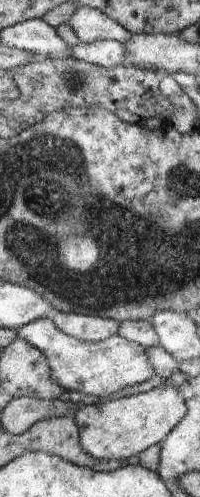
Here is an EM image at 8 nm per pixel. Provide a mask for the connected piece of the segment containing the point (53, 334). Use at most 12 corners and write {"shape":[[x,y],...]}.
{"shape":[[53,317],[19,329],[67,391],[106,400],[159,375],[148,349],[100,343]]}

